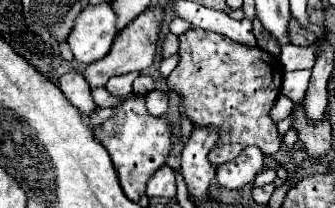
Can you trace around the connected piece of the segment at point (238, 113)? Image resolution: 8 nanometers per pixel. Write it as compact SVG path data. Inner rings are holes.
M192 28L190 32L180 36L180 64L168 76L168 88L176 90L184 96L184 110L188 118L196 126L216 126L220 130L220 144L210 152L210 162L220 166L224 162L234 160L246 146L258 146L266 156L272 156L280 148L280 134L276 122L270 118L270 108L280 94L282 88L282 74L284 68L276 56L258 48L258 46L244 46L228 36L208 32L202 28Z

